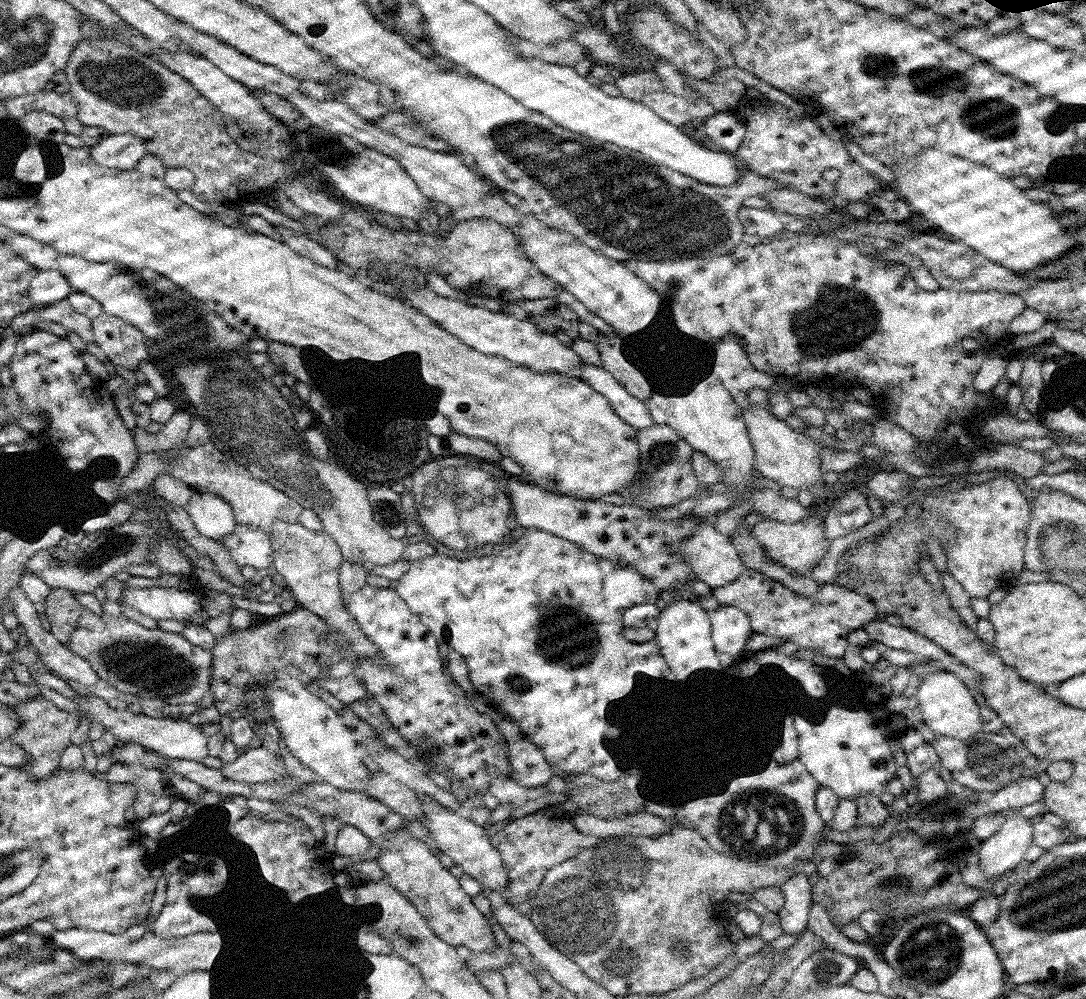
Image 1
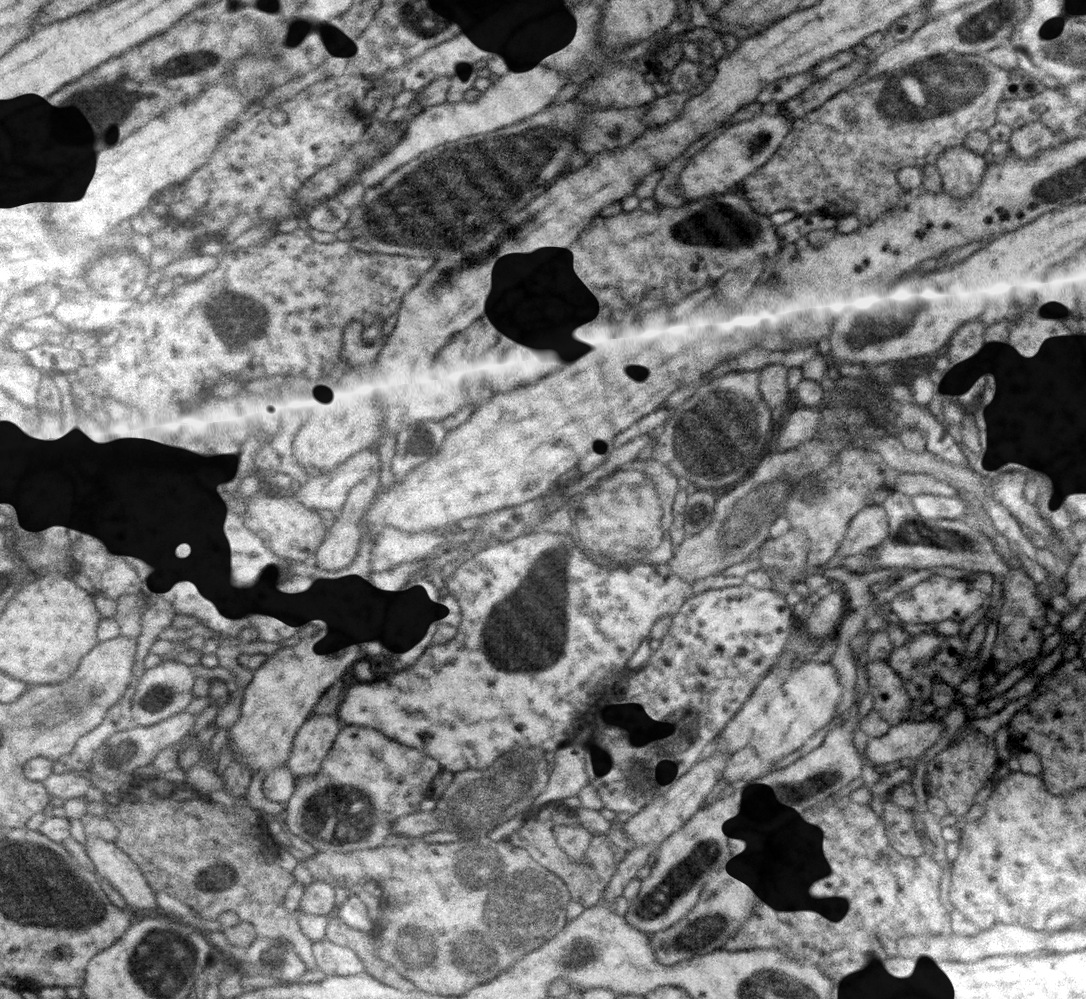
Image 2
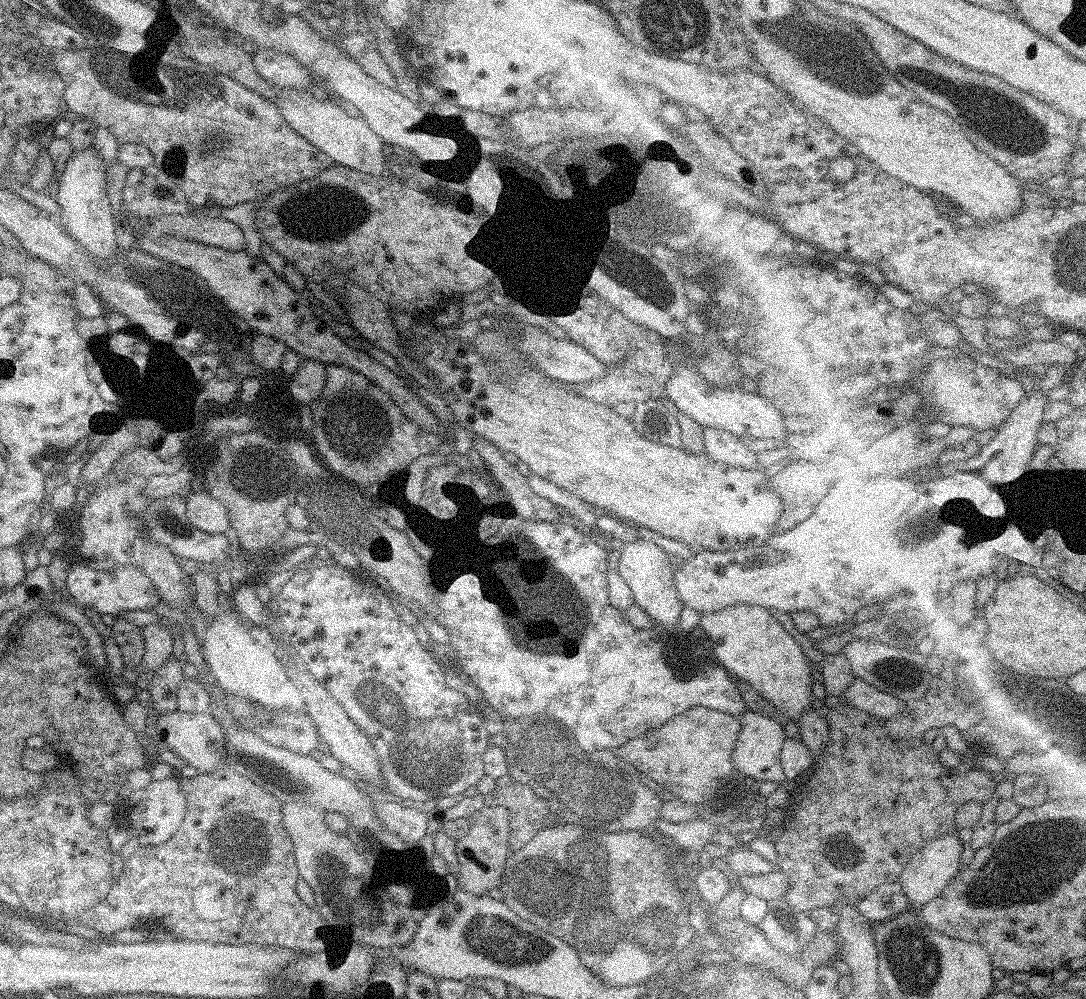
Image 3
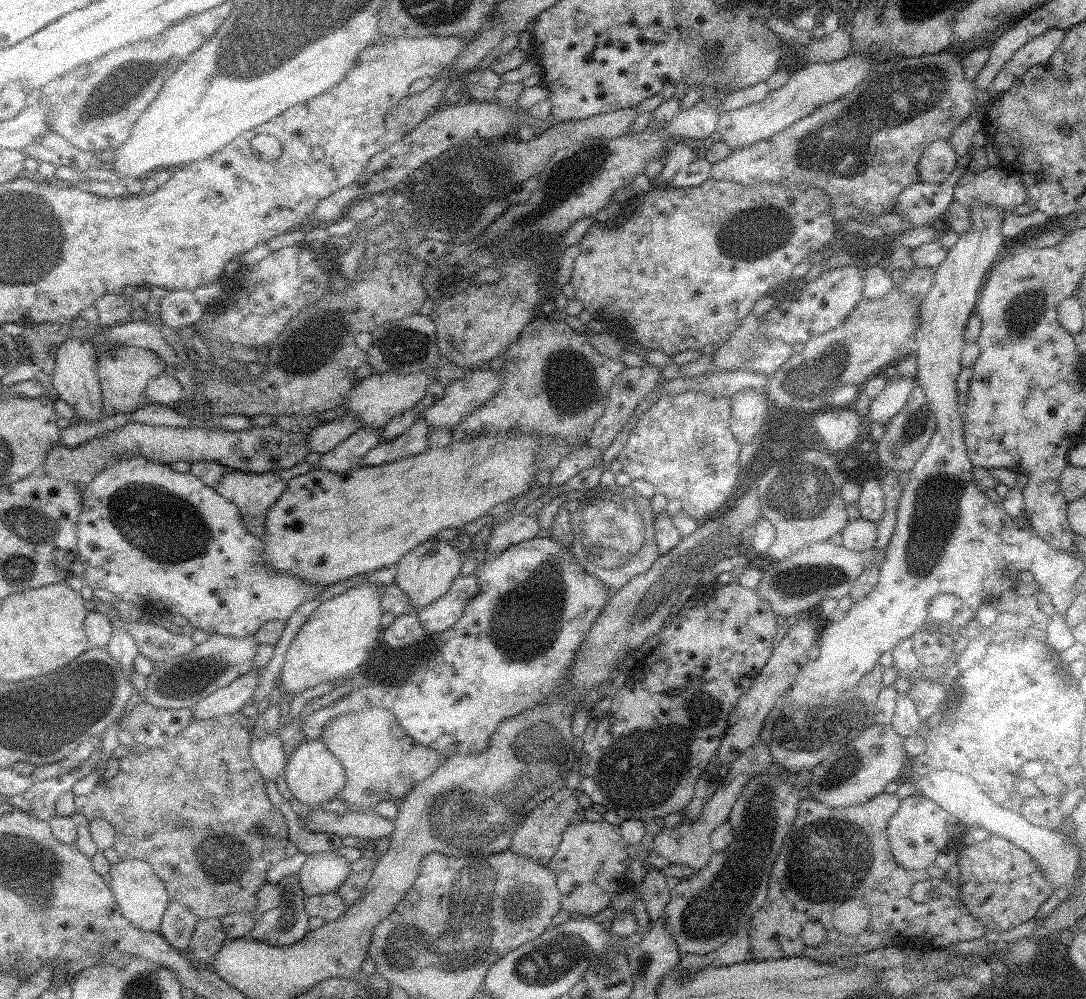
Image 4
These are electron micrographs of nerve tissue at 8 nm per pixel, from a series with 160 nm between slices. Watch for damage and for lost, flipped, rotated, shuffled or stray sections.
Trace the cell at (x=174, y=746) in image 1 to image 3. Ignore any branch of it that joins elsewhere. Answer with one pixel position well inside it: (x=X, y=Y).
(x=197, y=738)

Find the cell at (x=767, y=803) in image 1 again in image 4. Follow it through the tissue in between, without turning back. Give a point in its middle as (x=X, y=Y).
(x=384, y=763)

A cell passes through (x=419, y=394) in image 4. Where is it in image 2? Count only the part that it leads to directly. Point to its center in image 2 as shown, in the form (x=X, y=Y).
(x=351, y=422)

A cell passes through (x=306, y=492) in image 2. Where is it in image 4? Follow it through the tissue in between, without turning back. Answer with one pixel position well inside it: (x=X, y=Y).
(x=349, y=456)

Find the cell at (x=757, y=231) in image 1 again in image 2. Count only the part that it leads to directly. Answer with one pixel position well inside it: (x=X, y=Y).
(x=331, y=216)

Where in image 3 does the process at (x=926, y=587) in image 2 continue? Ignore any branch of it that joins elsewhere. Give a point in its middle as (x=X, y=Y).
(x=127, y=588)

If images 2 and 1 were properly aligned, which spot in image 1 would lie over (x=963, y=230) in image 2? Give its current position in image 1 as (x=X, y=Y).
(x=114, y=229)

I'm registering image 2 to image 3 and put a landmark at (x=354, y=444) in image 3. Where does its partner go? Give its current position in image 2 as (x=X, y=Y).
(x=717, y=460)

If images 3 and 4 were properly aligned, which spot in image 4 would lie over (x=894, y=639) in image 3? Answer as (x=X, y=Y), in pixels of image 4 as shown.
(x=170, y=657)

